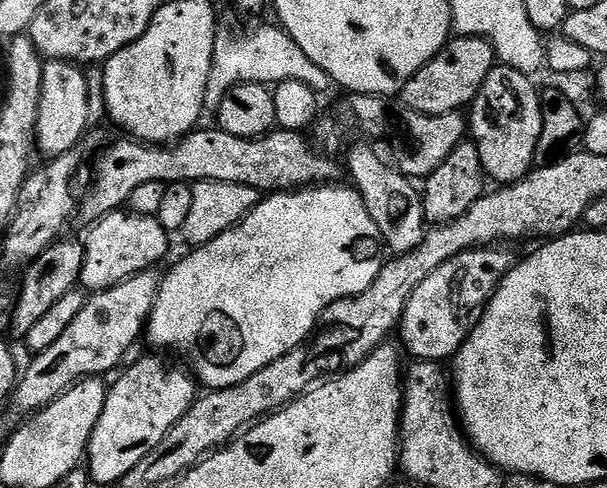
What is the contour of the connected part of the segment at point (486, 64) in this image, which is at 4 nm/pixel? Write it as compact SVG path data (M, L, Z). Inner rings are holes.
M455 35L432 62L428 62L410 79L400 93L400 100L411 112L428 116L439 116L449 112L462 112L469 109L478 96L484 78L495 68L496 59L493 46L484 37Z

